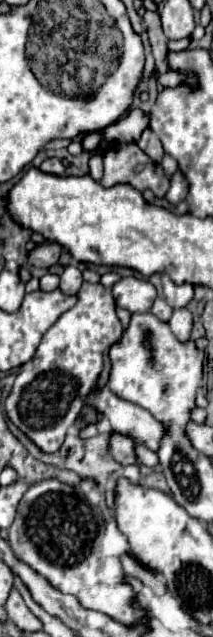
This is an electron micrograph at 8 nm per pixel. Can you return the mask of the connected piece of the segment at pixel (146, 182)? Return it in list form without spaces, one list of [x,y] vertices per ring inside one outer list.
[[[116,143],[104,153],[104,177],[100,183],[104,187],[130,183],[138,191],[150,189],[156,197],[164,197],[170,177],[136,143]]]

